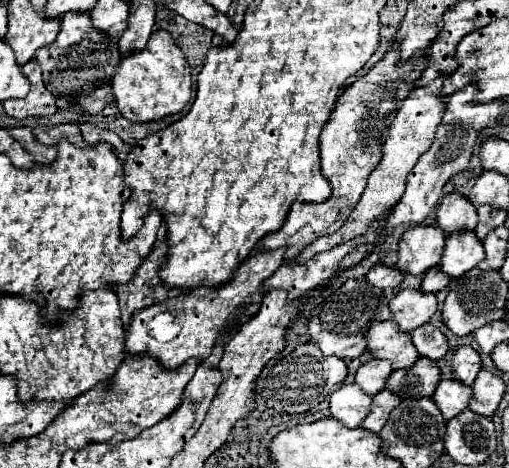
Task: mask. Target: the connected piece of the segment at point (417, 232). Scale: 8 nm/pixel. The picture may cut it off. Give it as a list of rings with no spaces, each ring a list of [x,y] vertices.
[[[417,226],[409,228],[399,242],[397,270],[403,274],[423,276],[429,268],[437,266],[441,260],[445,236],[437,226]]]

